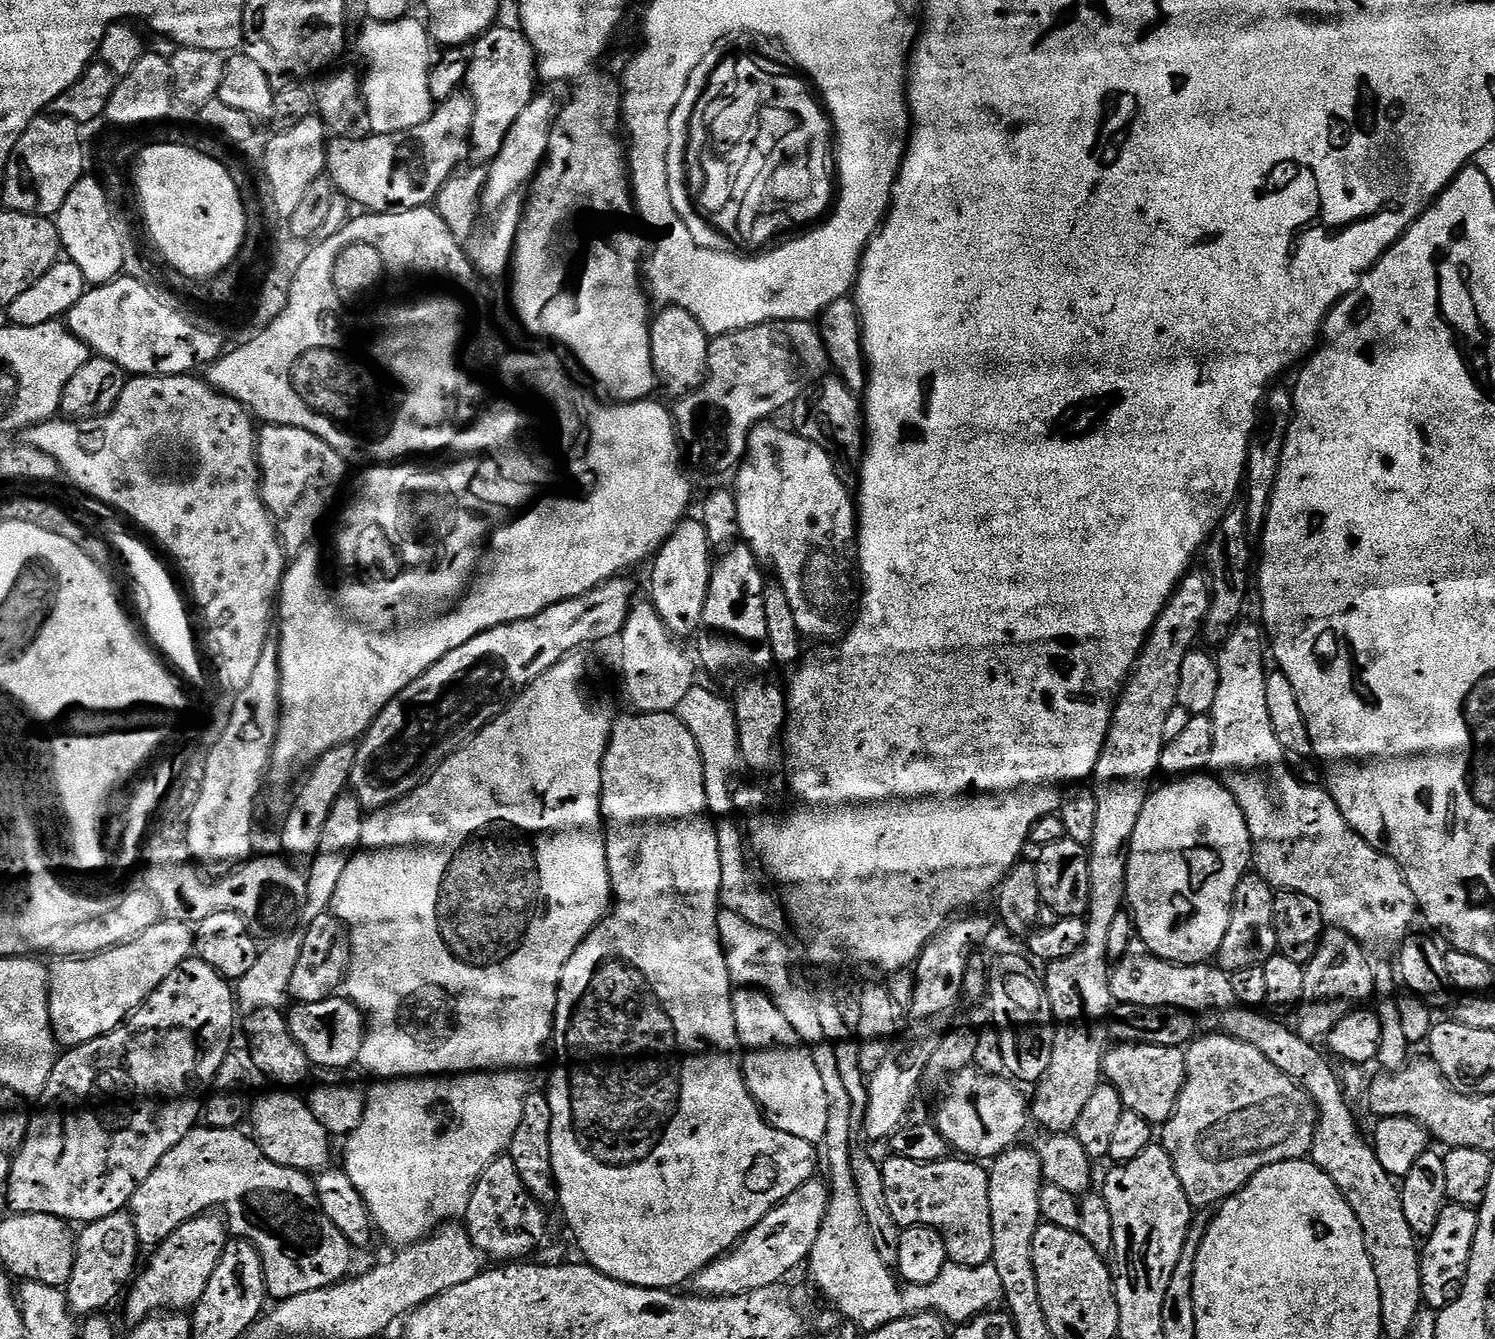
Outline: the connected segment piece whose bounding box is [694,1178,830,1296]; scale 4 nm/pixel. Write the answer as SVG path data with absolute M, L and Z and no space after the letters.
M820 1178L807 1180L801 1188L794 1190L794 1194L790 1194L782 1203L771 1208L766 1218L762 1218L758 1226L751 1228L733 1248L729 1248L714 1263L702 1269L694 1278L695 1291L701 1296L737 1296L754 1290L777 1287L784 1282L780 1280L786 1279L799 1264L801 1267L814 1250L814 1242L818 1242L818 1234L828 1213L829 1201L830 1188L825 1181L823 1184Z

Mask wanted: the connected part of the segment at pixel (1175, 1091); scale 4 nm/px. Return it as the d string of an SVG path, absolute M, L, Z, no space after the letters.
M1116 1044L1115 1046L1109 1047L1104 1053L1104 1070L1102 1076L1107 1083L1114 1085L1118 1090L1127 1111L1138 1114L1153 1126L1163 1126L1167 1124L1168 1121L1171 1120L1172 1115L1175 1114L1176 1103L1184 1090L1184 1083L1188 1081L1188 1057L1179 1048L1167 1048L1166 1046L1154 1046L1153 1044Z

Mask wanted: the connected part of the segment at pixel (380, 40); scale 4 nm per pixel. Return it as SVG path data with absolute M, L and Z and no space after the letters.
M373 23L372 28L360 32L360 52L368 63L367 74L362 80L366 121L373 133L401 132L418 126L432 116L434 101L428 85L429 65L420 57L424 40L416 24Z

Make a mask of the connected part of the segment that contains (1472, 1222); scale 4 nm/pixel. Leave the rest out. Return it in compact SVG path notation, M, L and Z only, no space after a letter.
M1451 1202L1445 1204L1442 1214L1438 1214L1438 1226L1434 1226L1432 1233L1423 1241L1420 1253L1422 1300L1429 1309L1439 1310L1450 1306L1460 1296L1464 1280L1468 1277L1470 1254L1474 1250L1479 1221L1477 1209Z

